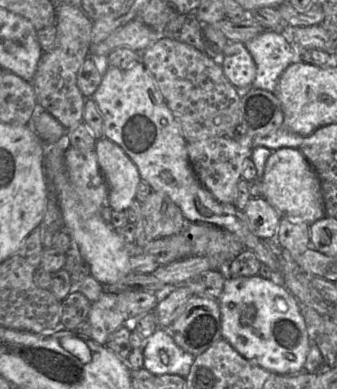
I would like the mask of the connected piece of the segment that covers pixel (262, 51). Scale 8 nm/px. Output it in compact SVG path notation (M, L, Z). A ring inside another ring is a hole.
M264 30L244 43L256 64L256 77L246 88L237 89L239 97L251 88L276 93L278 81L284 70L296 62L296 52L291 48L287 35Z

